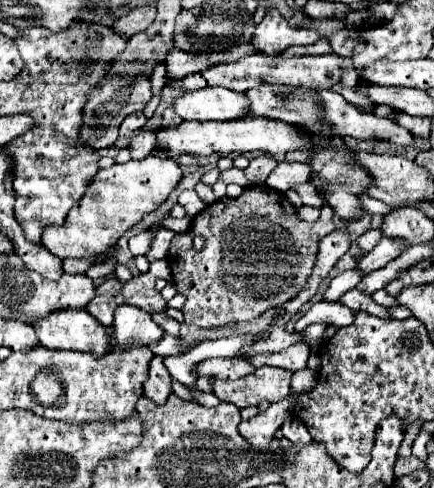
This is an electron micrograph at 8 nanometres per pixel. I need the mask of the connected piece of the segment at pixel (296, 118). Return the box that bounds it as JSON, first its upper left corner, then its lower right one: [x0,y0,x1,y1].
[243,85,415,145]

